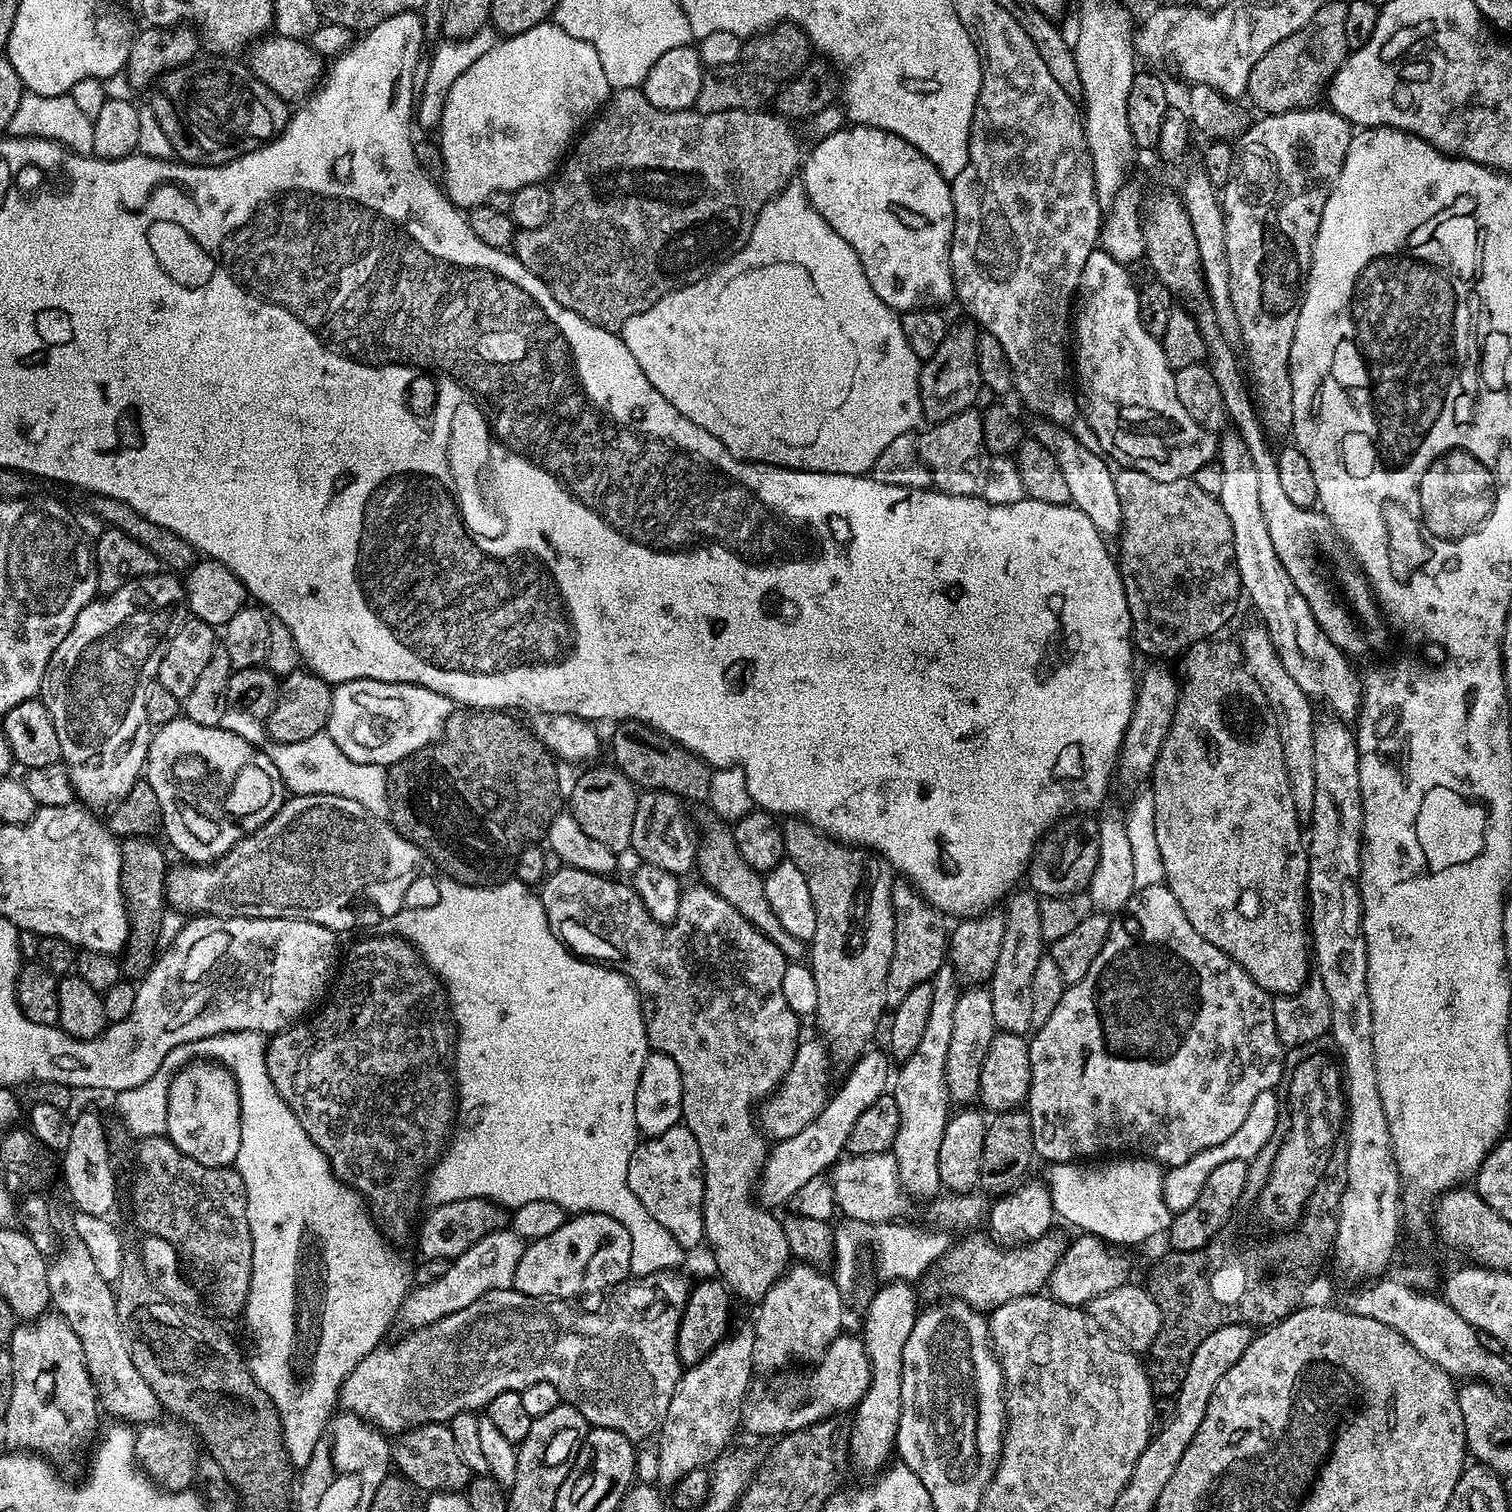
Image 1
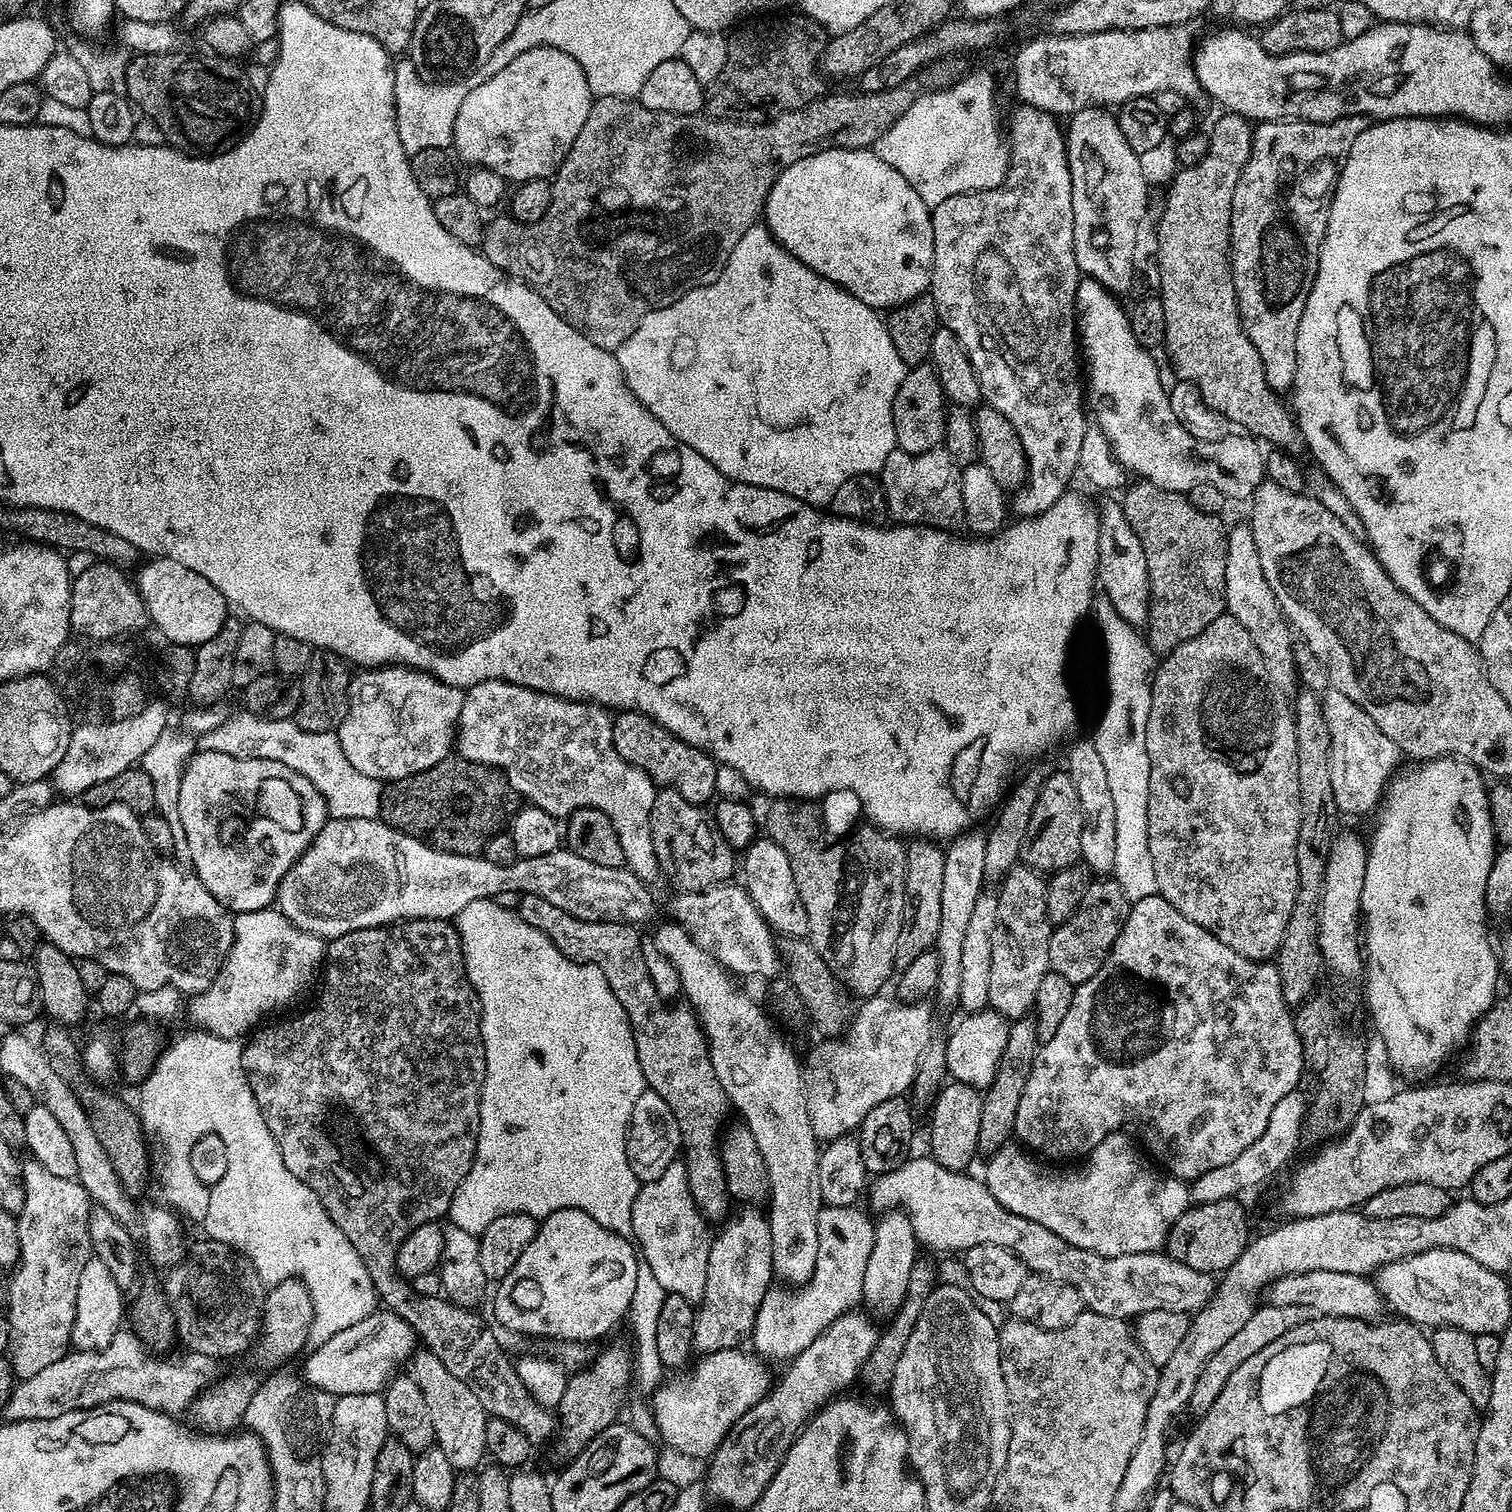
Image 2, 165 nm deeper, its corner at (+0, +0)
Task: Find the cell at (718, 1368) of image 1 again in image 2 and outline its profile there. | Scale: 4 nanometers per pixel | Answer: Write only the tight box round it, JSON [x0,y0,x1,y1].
[692,1206,773,1353]

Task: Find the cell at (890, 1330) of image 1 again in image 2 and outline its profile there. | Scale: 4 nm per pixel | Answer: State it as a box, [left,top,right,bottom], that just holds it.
[862,1210,918,1318]

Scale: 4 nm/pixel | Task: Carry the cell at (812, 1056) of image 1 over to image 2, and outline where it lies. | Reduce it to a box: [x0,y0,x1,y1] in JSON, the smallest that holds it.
[806,994,933,1141]

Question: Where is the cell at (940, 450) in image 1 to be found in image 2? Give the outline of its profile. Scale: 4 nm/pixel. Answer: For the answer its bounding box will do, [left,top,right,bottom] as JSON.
[878,447,963,530]

